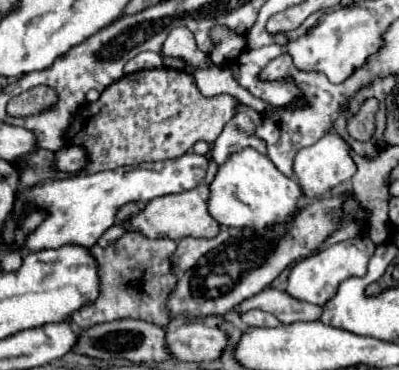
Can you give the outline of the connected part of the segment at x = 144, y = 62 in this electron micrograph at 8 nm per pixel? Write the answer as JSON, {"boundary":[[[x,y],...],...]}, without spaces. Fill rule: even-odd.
{"boundary":[[[141,52],[137,54],[133,60],[129,60],[123,68],[125,74],[133,74],[133,72],[139,72],[139,70],[147,70],[147,68],[163,68],[163,58],[161,54],[155,54],[155,52]]]}

